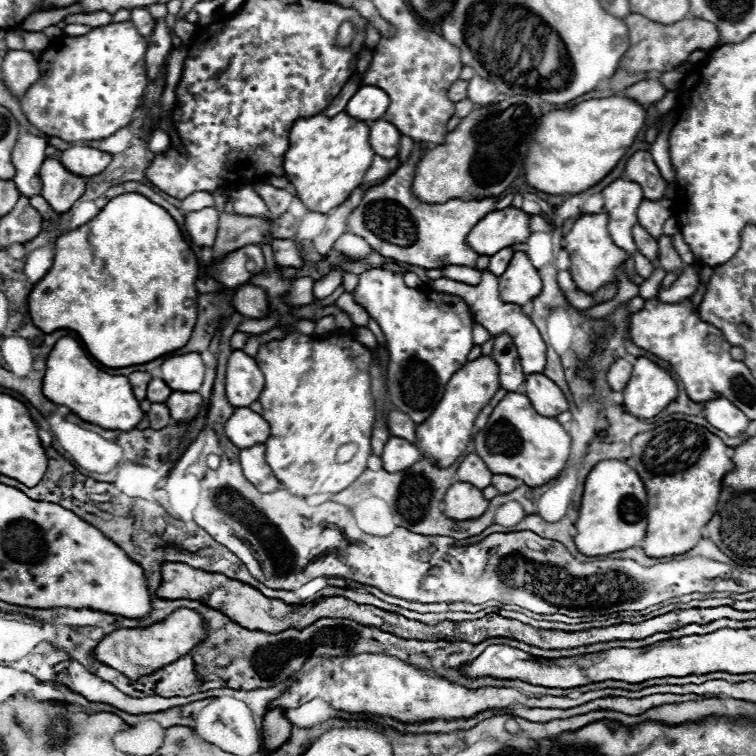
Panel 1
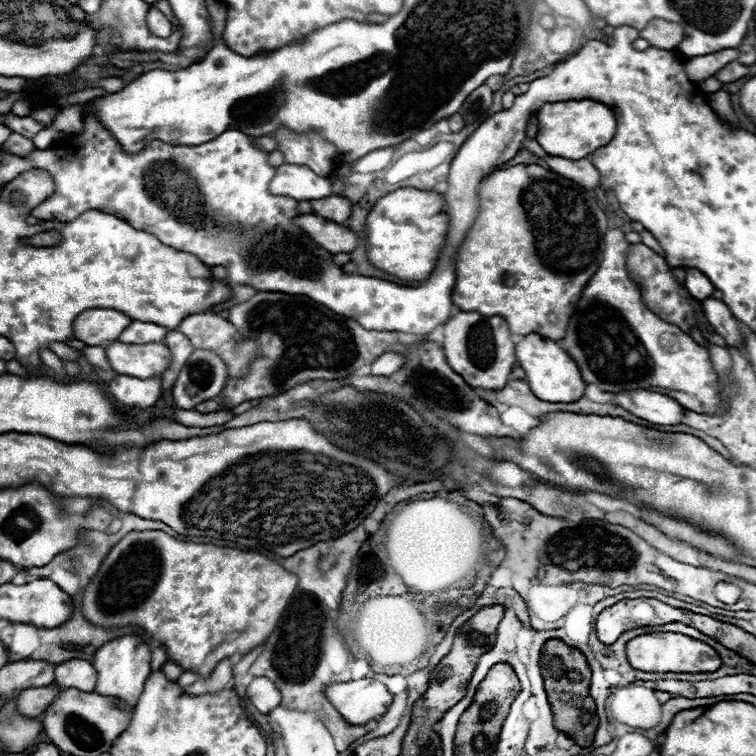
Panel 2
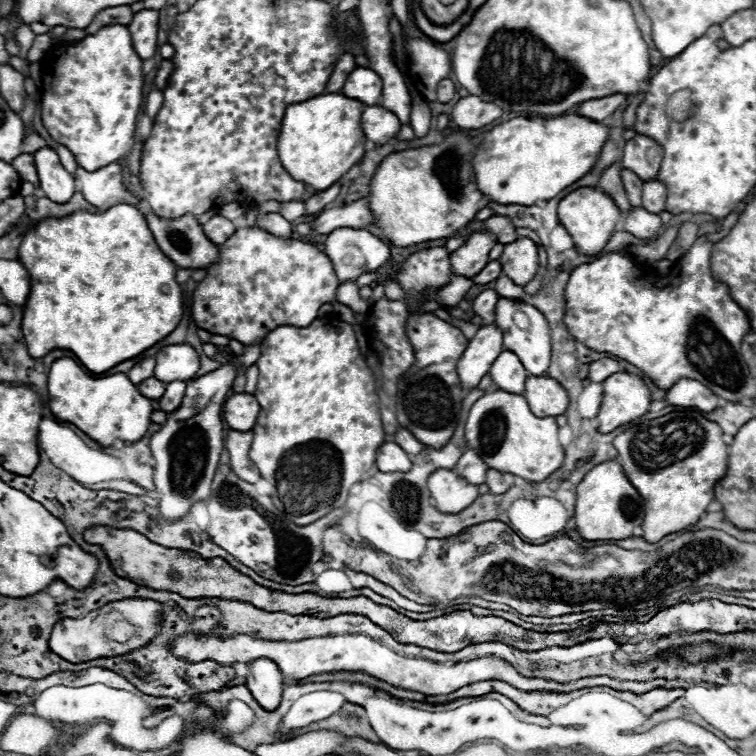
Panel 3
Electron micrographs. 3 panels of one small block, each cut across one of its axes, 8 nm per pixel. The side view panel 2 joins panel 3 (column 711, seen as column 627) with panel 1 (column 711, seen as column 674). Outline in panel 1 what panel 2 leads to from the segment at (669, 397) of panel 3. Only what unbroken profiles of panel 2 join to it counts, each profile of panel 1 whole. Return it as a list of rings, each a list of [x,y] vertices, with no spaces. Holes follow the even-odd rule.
[[[718,398],[718,400],[706,402],[704,404],[704,412],[706,412],[706,420],[712,426],[716,426],[718,430],[726,432],[730,438],[736,438],[736,436],[744,434],[748,424],[750,424],[750,420],[744,416],[744,412],[738,410],[726,398]]]

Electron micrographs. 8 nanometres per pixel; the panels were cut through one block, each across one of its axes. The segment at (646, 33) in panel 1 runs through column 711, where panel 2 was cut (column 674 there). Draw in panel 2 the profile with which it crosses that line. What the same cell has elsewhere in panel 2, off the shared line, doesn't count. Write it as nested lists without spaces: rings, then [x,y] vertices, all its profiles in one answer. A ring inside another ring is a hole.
[[[654,20],[650,26],[646,26],[646,30],[640,30],[640,38],[648,40],[650,46],[656,46],[660,50],[676,50],[684,40],[684,30],[676,22]]]

